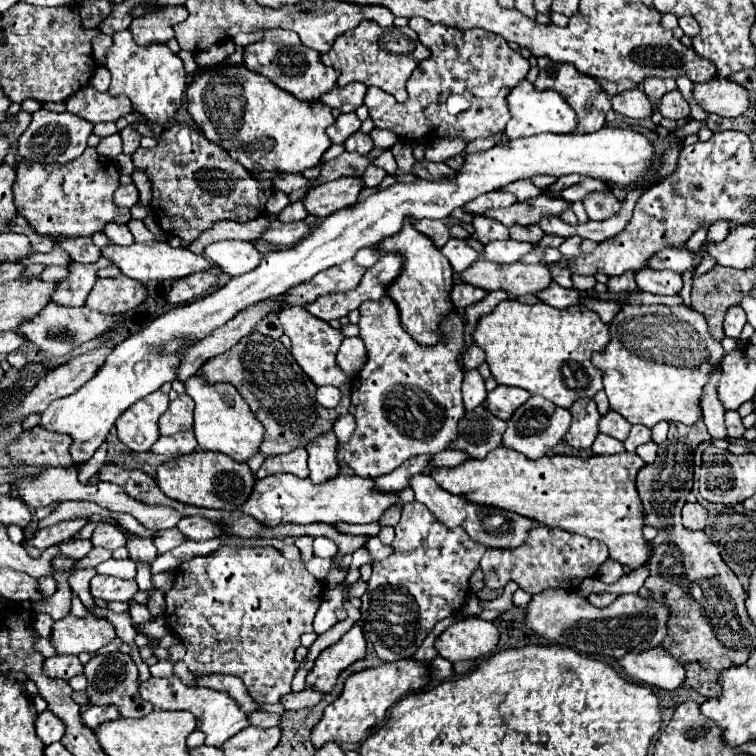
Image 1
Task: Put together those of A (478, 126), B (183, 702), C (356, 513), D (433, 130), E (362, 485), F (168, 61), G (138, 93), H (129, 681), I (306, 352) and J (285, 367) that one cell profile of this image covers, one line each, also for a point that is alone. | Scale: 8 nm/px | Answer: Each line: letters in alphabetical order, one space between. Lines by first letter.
A D
B
C E
F G
H
I
J

